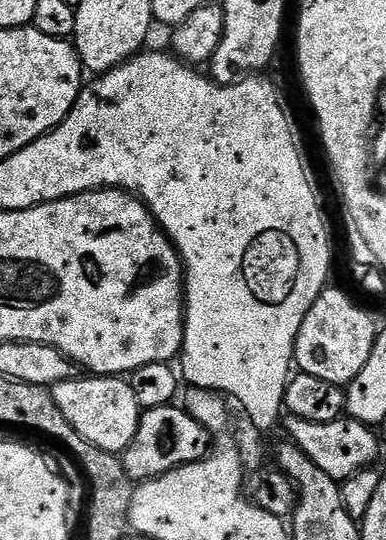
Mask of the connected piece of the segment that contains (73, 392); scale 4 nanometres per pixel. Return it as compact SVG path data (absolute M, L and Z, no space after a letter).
M96 376L88 379L92 380L77 378L55 385L51 389L54 402L66 418L66 422L74 426L79 436L100 448L122 454L128 449L130 442L134 442L134 434L138 434L142 415L131 383L114 376Z

